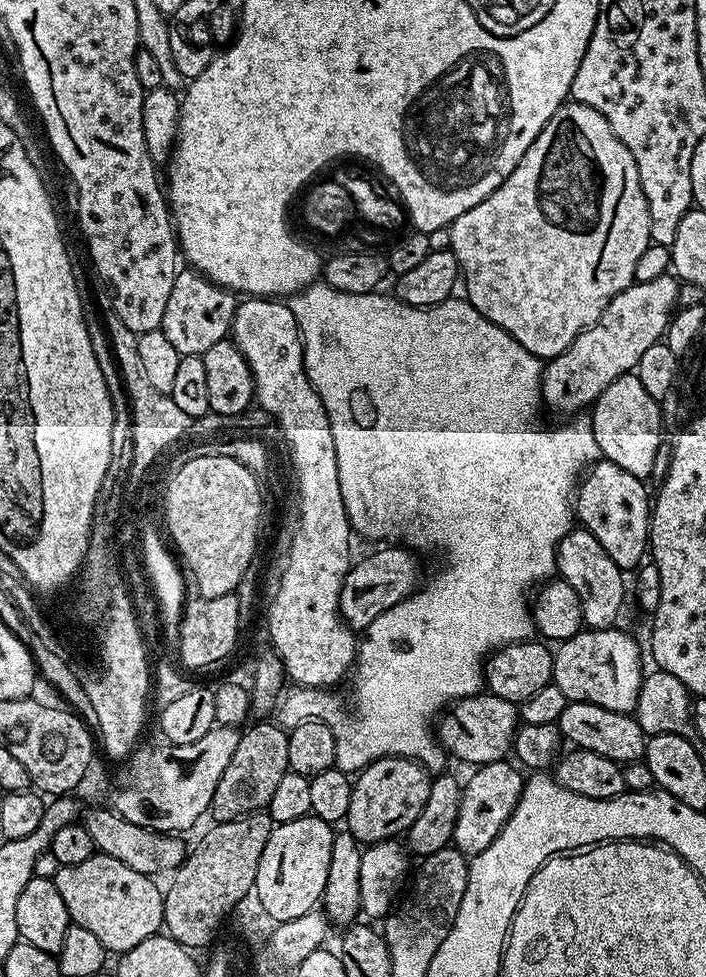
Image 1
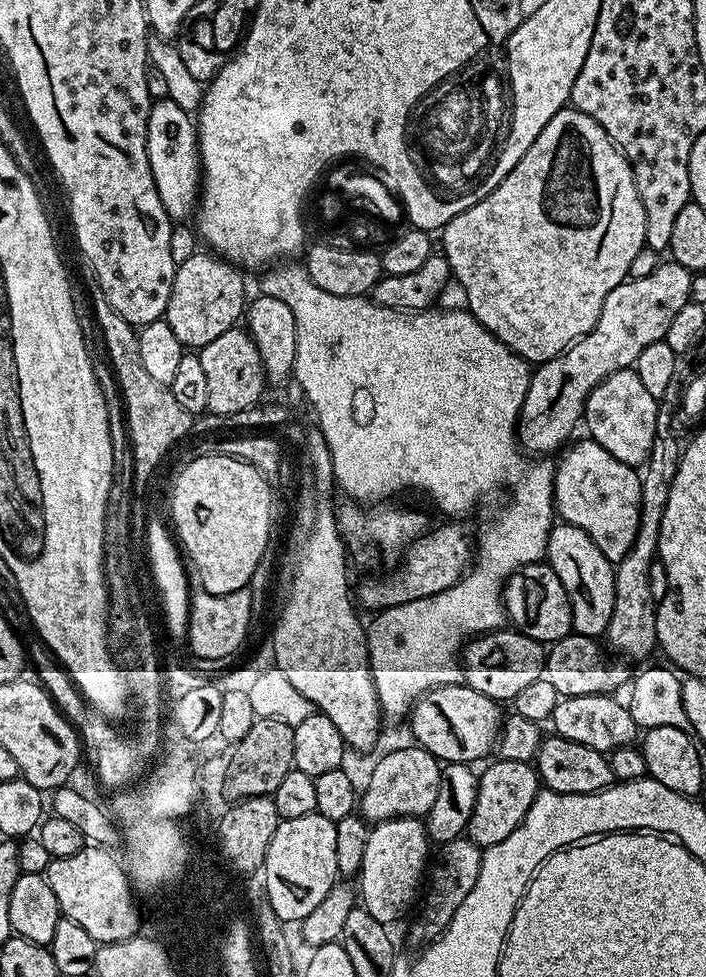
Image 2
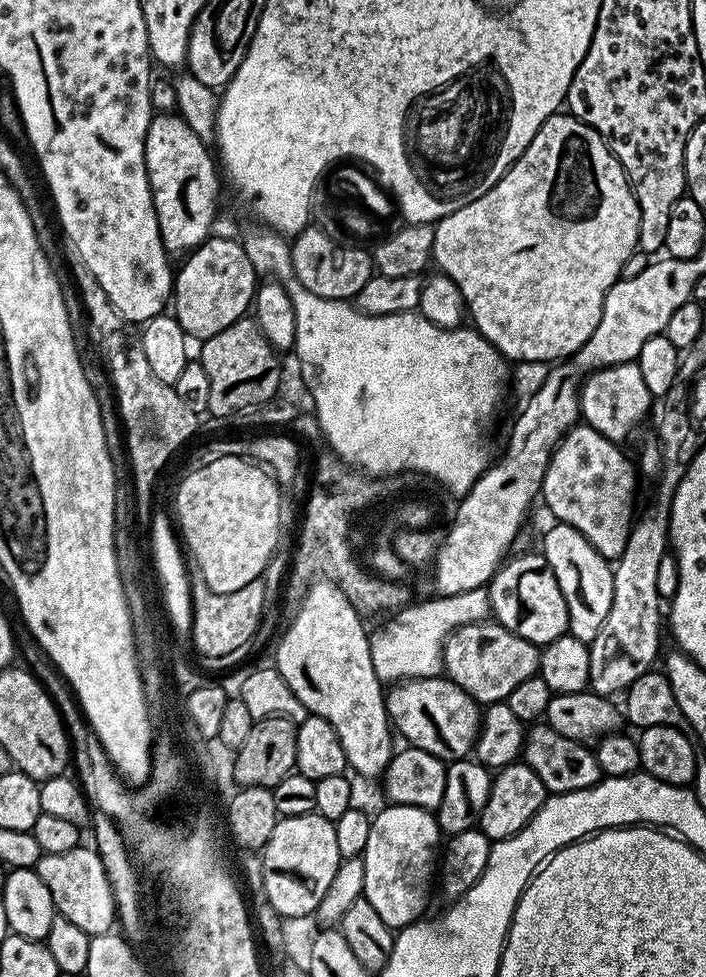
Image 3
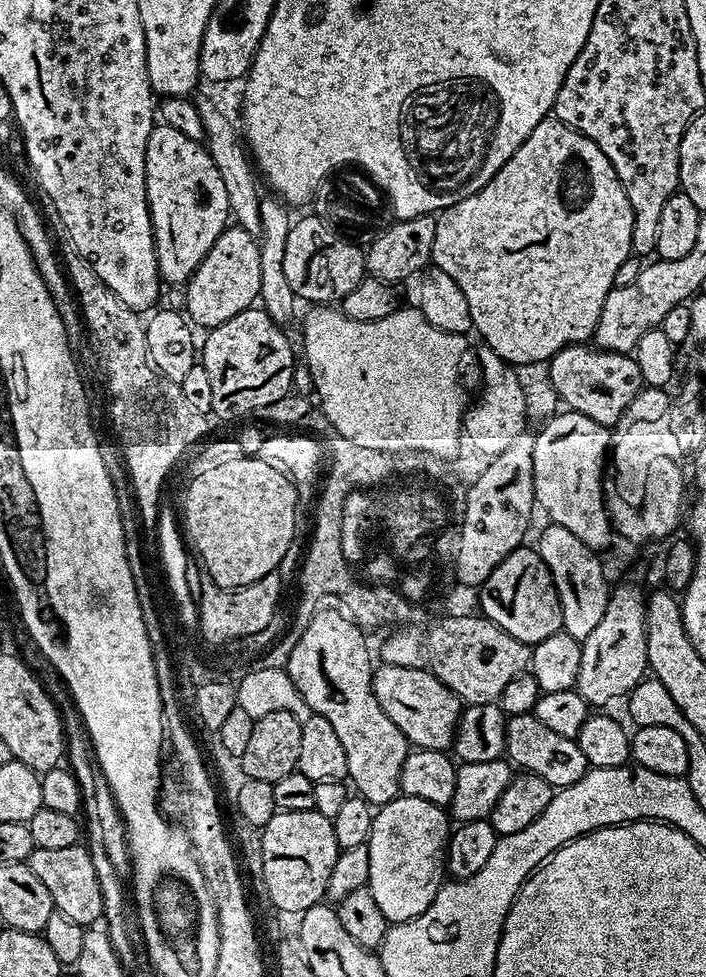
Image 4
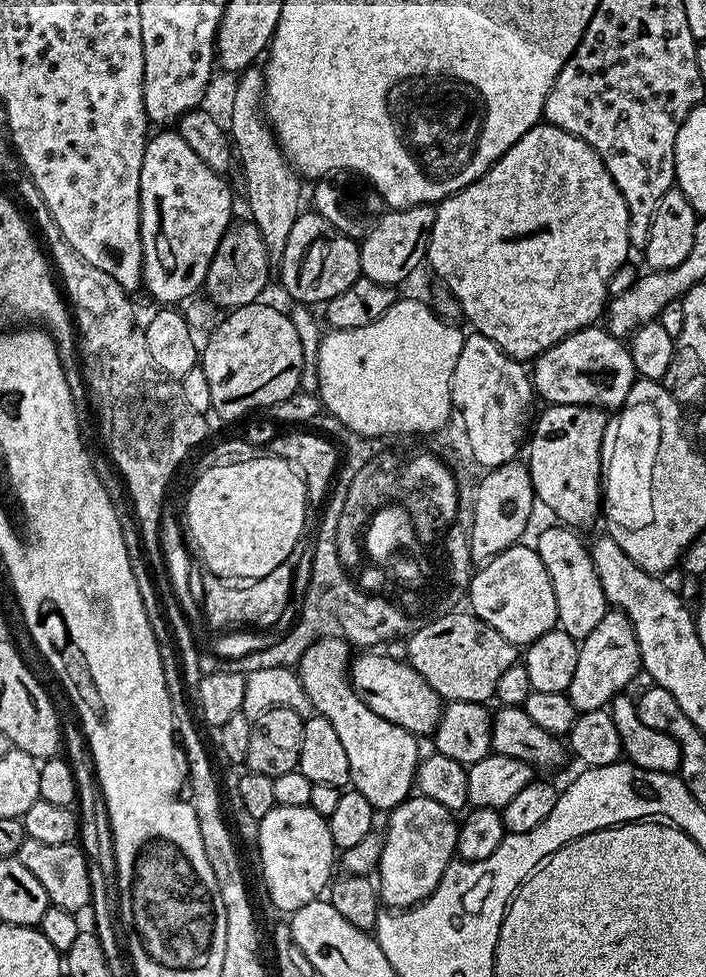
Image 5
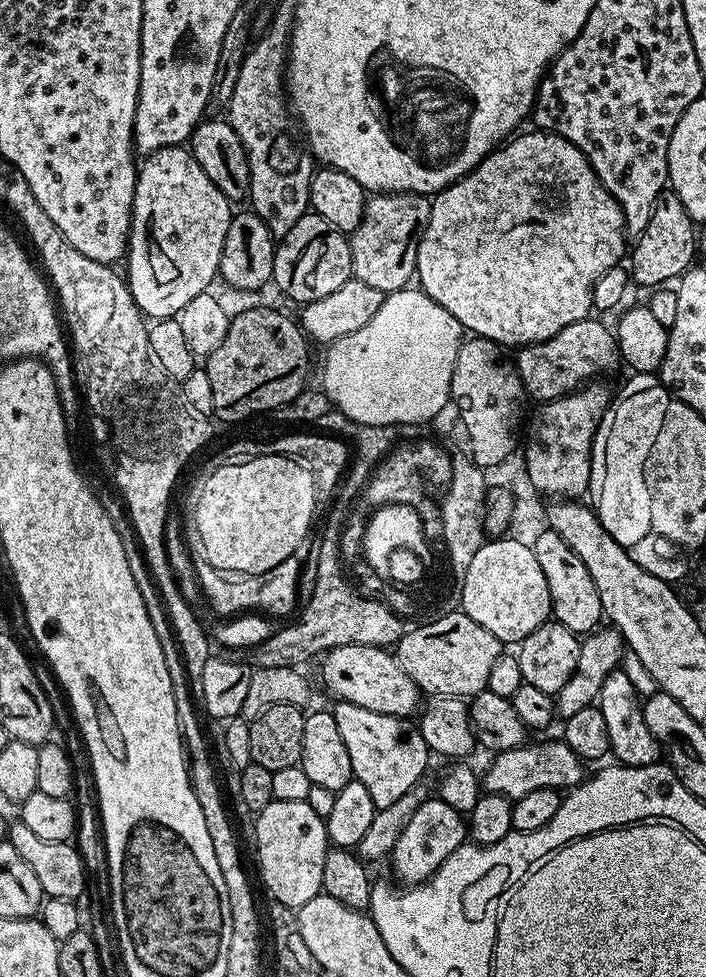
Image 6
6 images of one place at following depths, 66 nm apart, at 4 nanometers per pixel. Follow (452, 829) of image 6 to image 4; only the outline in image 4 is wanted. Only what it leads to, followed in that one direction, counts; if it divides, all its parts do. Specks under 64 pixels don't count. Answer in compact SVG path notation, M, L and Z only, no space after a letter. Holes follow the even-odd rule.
M401 794L375 811L367 843L370 878L366 887L390 924L420 917L433 904L444 882L444 857L451 833L449 813L424 798Z

